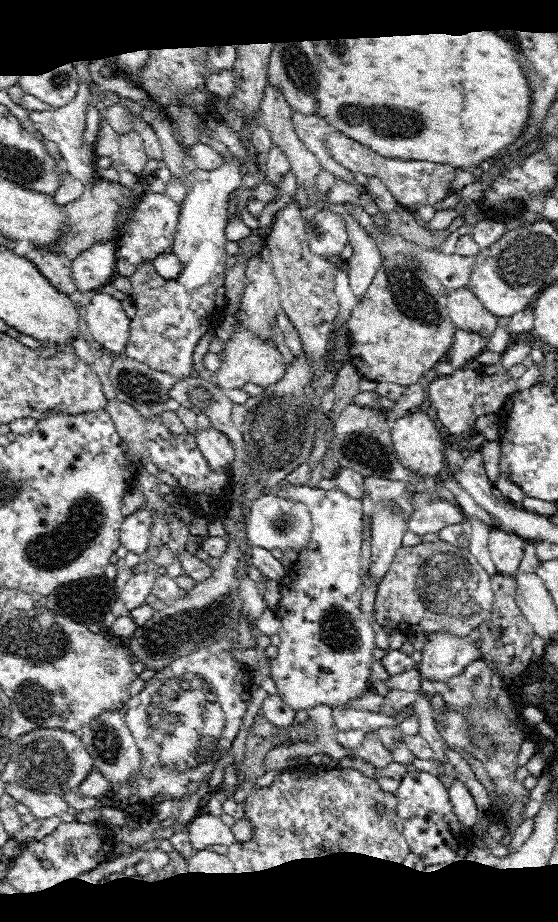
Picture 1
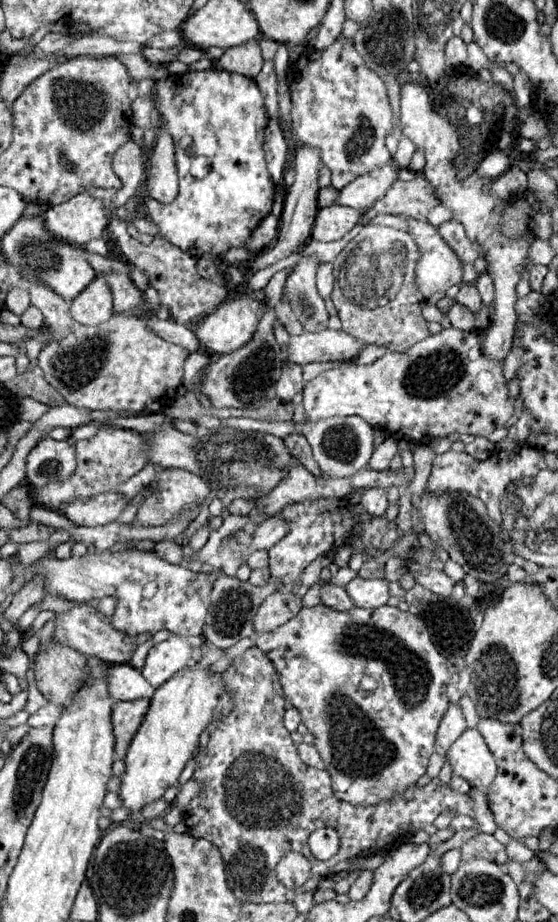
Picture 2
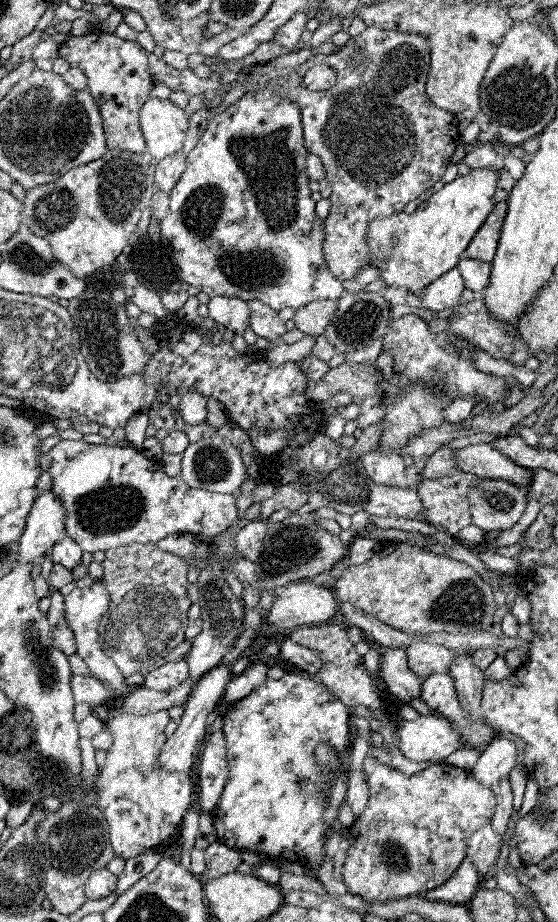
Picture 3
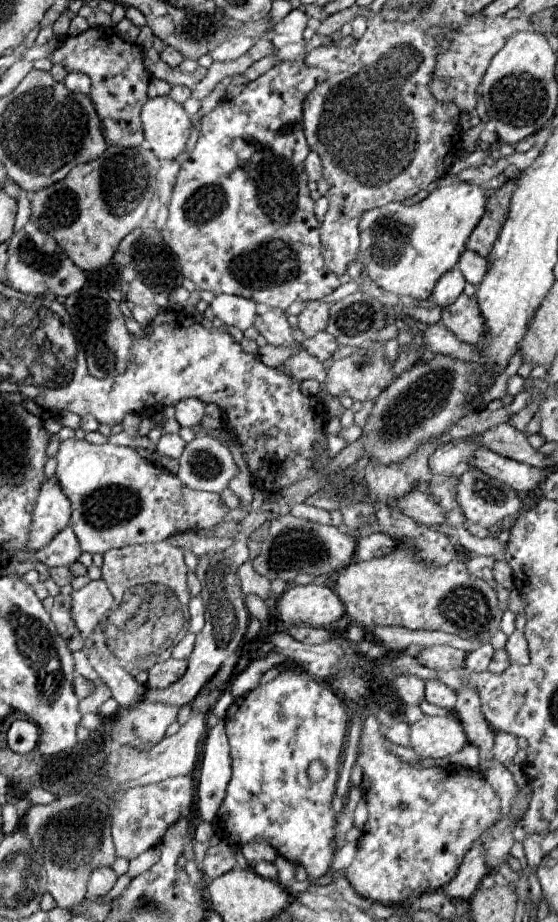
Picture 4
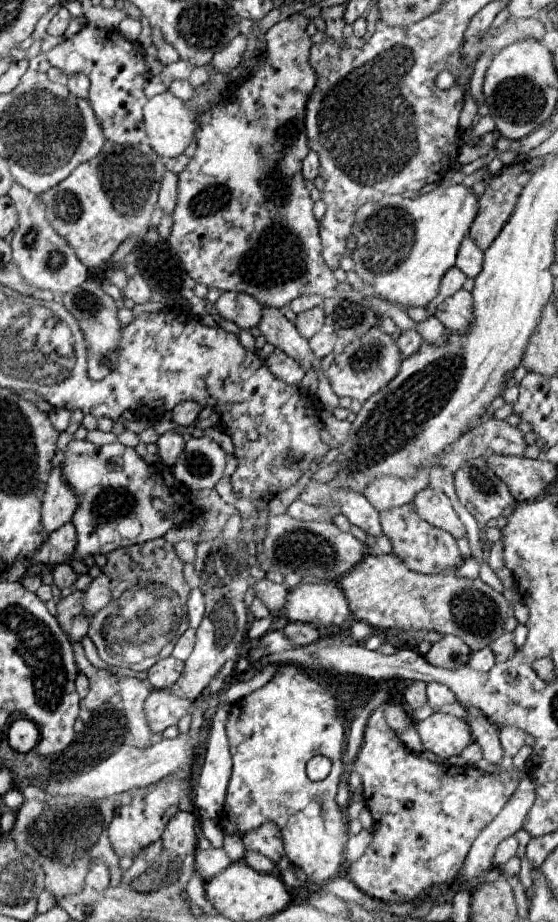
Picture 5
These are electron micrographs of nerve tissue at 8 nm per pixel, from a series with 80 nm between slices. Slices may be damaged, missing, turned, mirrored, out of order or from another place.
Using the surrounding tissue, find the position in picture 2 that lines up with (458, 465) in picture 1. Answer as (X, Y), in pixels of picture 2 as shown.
(252, 285)

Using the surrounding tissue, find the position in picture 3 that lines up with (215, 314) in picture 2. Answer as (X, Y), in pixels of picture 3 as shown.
(307, 619)

